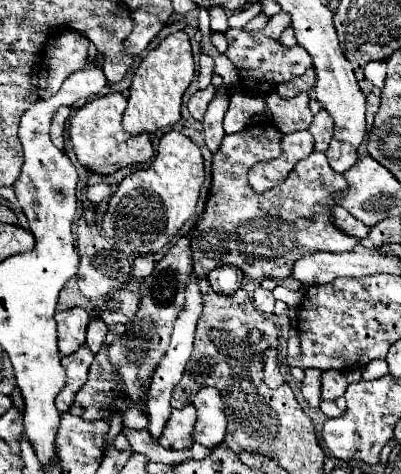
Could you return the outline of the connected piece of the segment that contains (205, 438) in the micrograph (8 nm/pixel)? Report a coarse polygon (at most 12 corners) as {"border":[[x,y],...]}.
{"border":[[202,388],[192,438],[213,449],[224,441],[226,416],[220,394]]}

